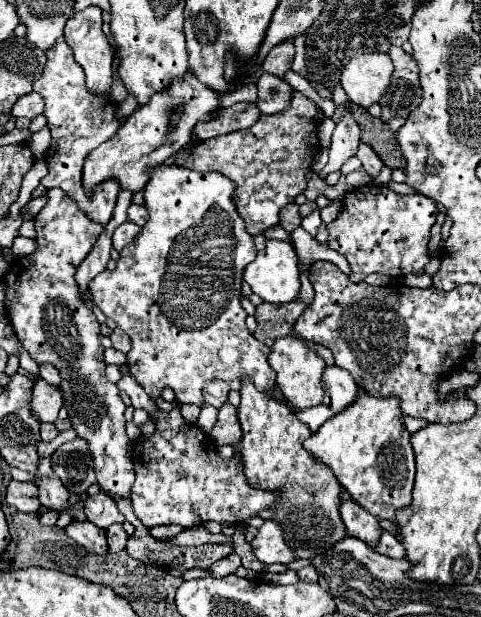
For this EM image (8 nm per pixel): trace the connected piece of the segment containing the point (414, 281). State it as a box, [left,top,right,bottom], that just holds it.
[404,274,432,288]

